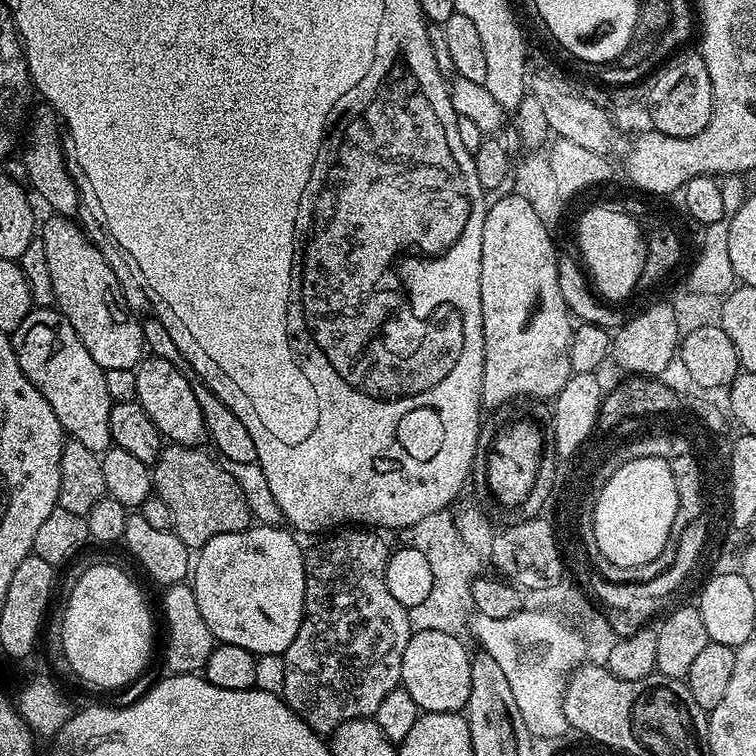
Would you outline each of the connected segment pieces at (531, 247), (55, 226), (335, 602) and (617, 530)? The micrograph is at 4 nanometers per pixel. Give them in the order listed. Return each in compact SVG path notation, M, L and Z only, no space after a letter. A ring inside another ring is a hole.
M509 195L487 205L482 226L484 381L480 399L492 408L519 396L551 401L573 373L570 338L574 317L558 287L558 251L552 245L552 232L526 198Z
M49 215L49 220L43 221L39 229L38 238L46 250L46 263L50 265L50 278L54 282L54 294L56 295L55 307L74 326L74 334L90 350L90 358L98 362L98 366L105 370L126 370L135 368L141 360L145 359L144 352L144 328L139 324L137 313L124 297L124 288L116 277L116 271L110 266L108 256L100 253L100 248L79 228L75 219L67 216Z
M352 526L347 530L336 530L331 534L325 535L323 538L320 538L325 538L325 540L318 541L312 549L307 549L307 551L304 552L304 620L300 623L300 629L294 638L294 642L290 642L290 646L285 652L282 653L285 662L285 684L282 691L282 699L290 706L290 710L294 710L294 714L298 714L298 718L302 718L302 722L306 722L306 726L310 726L313 730L315 730L315 732L321 734L331 734L338 726L342 726L344 722L349 722L351 719L366 719L375 717L379 704L386 699L386 694L390 694L390 690L401 687L400 675L402 674L402 654L406 654L406 642L410 642L410 638L412 637L412 633L414 631L414 625L412 625L411 618L408 617L411 616L409 609L404 608L402 606L402 602L398 602L398 598L394 598L394 594L390 594L390 589L386 586L386 562L388 561L390 555L390 547L388 548L387 542L380 536L383 535L377 534L372 530L365 530L360 526Z
M660 457L634 458L614 470L602 486L593 510L593 530L597 539L597 550L614 566L642 566L662 554L666 538L670 538L670 526L674 526L674 514L678 512L678 490L674 490L674 474L670 474L667 460Z

